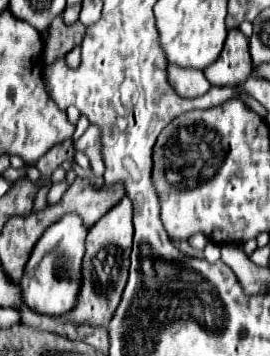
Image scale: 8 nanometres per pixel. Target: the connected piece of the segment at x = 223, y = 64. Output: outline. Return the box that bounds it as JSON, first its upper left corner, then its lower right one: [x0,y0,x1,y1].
[205,29,253,87]

